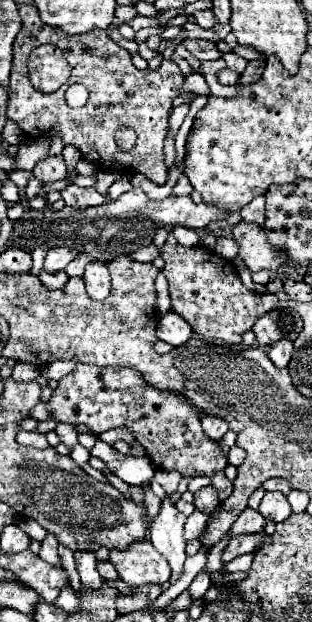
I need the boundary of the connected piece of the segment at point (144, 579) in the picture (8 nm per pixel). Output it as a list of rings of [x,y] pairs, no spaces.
[[[148,541],[134,543],[128,551],[112,551],[110,561],[128,585],[164,583],[170,579],[168,561]]]

